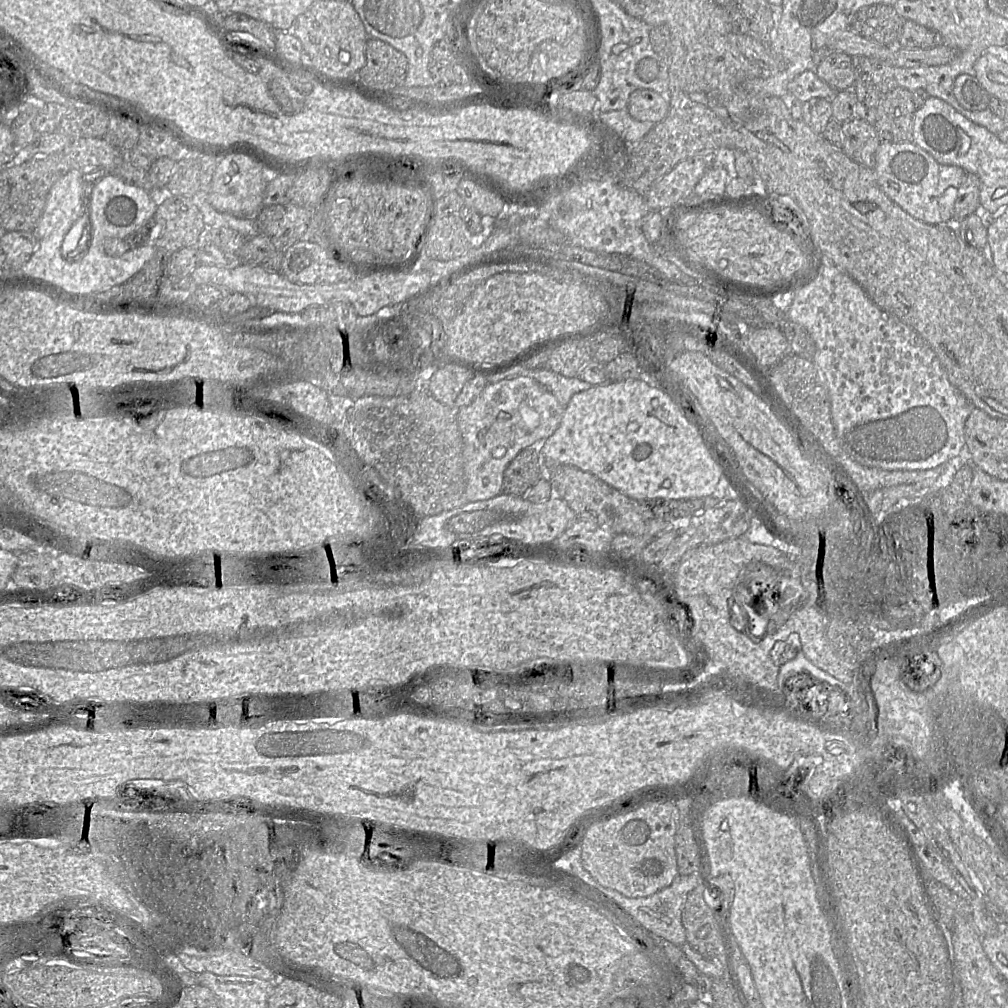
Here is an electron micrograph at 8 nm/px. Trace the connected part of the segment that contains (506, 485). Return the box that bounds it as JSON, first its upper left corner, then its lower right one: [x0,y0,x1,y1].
[502,442,544,497]

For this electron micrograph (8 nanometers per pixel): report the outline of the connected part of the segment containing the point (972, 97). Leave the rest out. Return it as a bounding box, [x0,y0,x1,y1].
[953,75,991,111]

